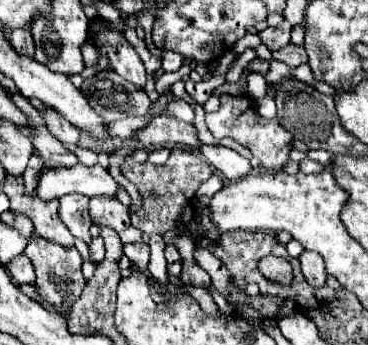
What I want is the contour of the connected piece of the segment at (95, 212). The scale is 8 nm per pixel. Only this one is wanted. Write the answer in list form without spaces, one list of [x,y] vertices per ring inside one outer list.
[[[95,196],[95,198],[91,198],[89,214],[91,214],[91,218],[97,218],[99,226],[113,228],[115,232],[121,232],[131,224],[129,208],[123,206],[115,196]]]

